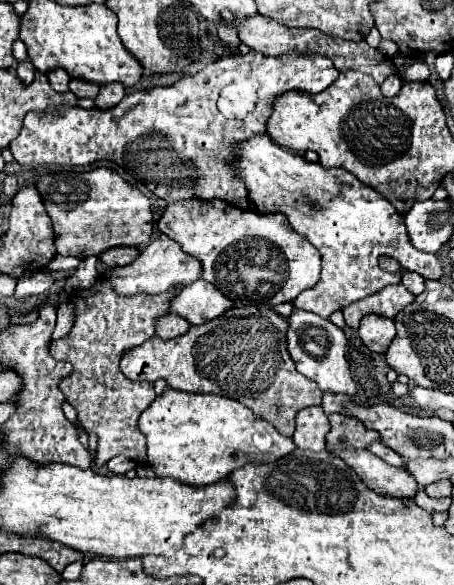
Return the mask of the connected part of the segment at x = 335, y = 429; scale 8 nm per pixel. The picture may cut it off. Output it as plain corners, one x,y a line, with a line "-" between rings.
331,414
329,422
331,422
331,430
327,434
329,448
347,448
347,446
365,448
371,442
379,442
377,432
365,428
359,420
351,420
341,414

